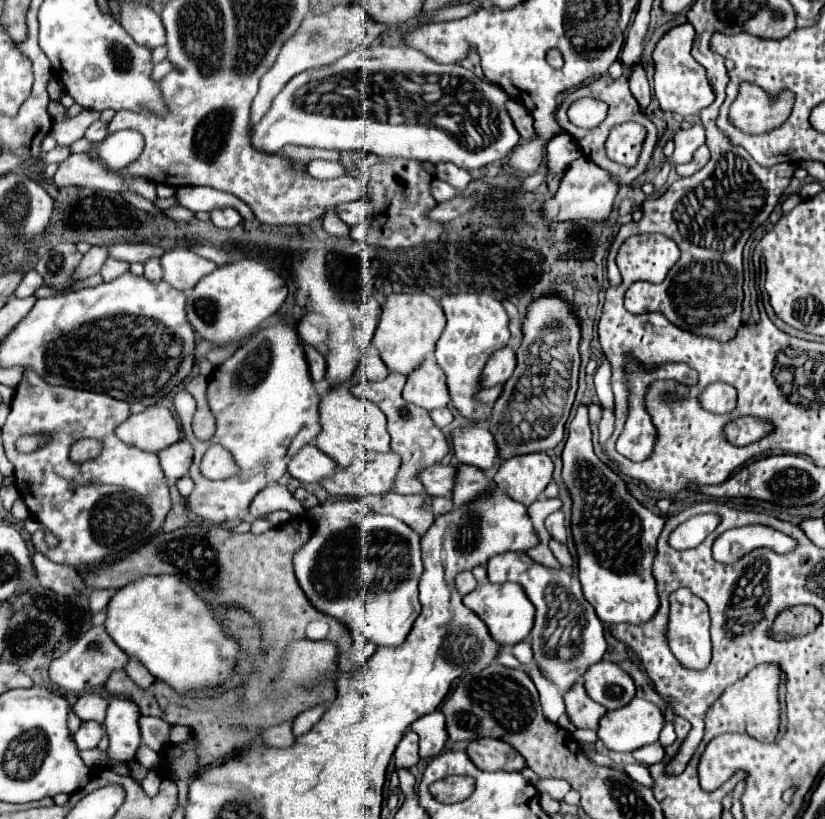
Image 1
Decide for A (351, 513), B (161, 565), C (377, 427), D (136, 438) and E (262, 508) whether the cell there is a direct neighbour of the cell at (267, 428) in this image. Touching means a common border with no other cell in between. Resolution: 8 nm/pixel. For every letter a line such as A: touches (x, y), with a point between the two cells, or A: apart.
A: apart
B: touches (217, 524)
C: touches (318, 416)
D: touches (177, 420)
E: touches (257, 494)

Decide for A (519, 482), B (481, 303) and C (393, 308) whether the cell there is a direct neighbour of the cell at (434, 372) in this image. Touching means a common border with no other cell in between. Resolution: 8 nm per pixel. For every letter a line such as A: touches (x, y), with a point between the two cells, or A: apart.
A: apart
B: touches (445, 375)
C: touches (419, 364)

